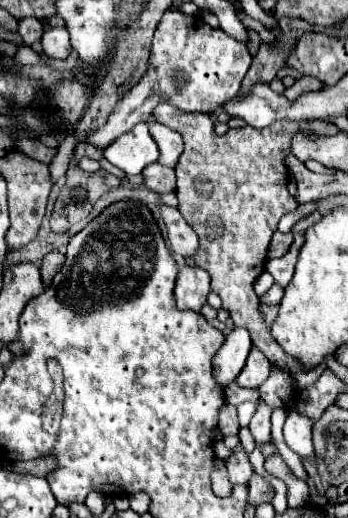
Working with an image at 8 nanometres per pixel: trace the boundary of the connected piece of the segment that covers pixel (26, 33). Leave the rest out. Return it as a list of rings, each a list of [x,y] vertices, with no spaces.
[[[25,17],[25,19],[19,19],[19,27],[17,27],[21,39],[25,45],[33,45],[35,41],[41,39],[43,35],[43,25],[39,19],[35,17]]]

